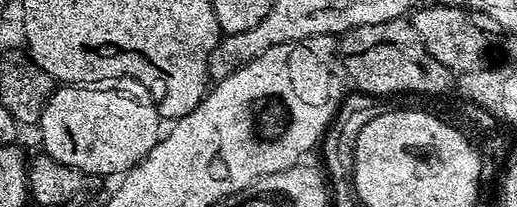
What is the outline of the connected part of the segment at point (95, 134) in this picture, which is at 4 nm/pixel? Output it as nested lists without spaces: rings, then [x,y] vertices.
[[[60,85],[53,90],[52,96],[44,106],[44,112],[38,124],[40,143],[43,154],[54,157],[54,161],[62,161],[62,165],[70,165],[88,175],[116,175],[123,177],[133,171],[143,159],[158,145],[162,137],[162,120],[156,107],[143,98],[131,99],[120,91],[104,91],[100,85]]]

